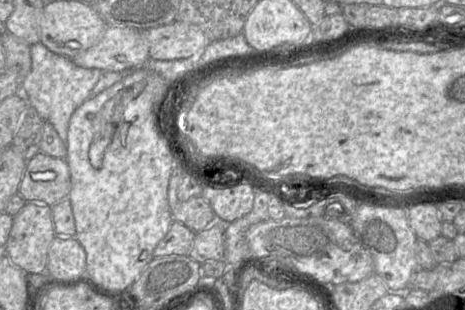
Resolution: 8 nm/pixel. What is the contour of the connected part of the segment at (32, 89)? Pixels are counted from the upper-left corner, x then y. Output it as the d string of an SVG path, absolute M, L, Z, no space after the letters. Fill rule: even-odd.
M41 42L30 45L31 69L21 82L21 93L44 122L50 122L67 145L69 121L74 111L91 96L102 71L76 65L70 58L50 51Z

